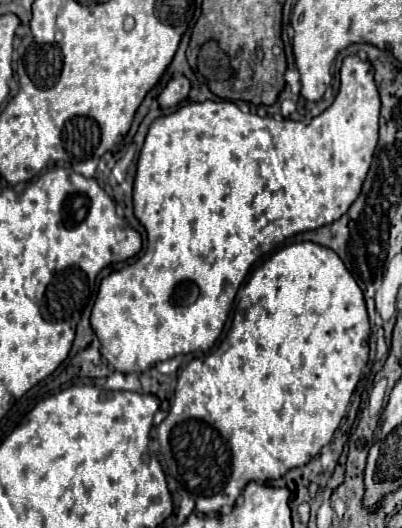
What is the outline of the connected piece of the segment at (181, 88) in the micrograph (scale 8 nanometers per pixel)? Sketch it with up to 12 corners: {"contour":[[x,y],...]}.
{"contour":[[168,81],[158,95],[162,109],[176,107],[188,97],[190,81]]}

